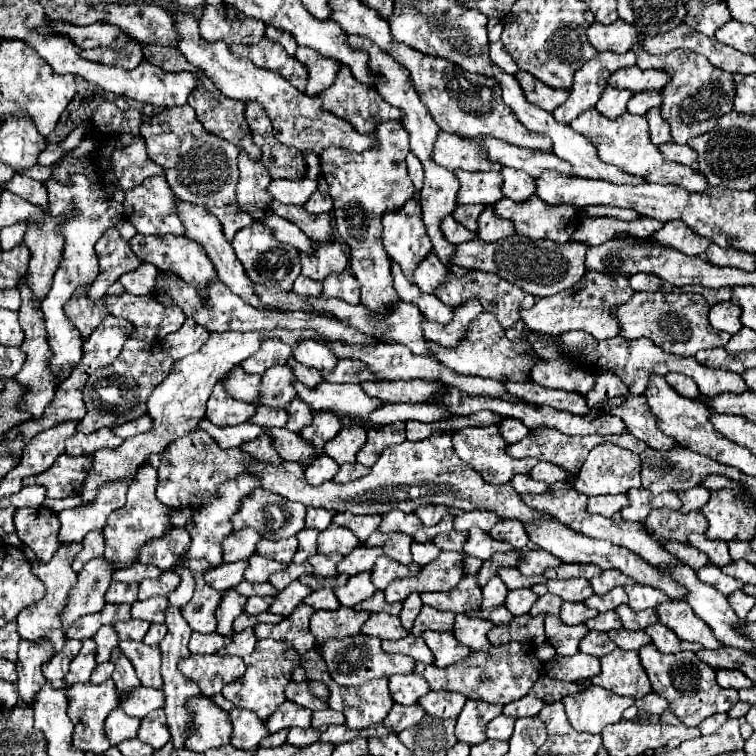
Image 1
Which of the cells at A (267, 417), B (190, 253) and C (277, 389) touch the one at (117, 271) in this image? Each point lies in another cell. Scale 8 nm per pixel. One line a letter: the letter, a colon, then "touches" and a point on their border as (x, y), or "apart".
A: apart
B: touches (133, 252)
C: apart

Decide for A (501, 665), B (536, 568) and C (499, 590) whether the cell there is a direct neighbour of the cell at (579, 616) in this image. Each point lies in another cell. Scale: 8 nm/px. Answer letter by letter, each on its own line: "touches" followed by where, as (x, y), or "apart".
A: apart
B: apart
C: apart

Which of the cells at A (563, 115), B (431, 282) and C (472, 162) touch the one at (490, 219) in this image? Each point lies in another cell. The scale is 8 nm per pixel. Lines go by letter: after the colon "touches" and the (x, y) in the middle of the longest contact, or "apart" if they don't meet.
A: apart
B: apart
C: apart

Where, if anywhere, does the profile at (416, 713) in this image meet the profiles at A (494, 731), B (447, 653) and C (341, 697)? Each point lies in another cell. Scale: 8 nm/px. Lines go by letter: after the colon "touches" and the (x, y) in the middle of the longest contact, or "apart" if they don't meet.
A: apart
B: apart
C: touches (388, 712)

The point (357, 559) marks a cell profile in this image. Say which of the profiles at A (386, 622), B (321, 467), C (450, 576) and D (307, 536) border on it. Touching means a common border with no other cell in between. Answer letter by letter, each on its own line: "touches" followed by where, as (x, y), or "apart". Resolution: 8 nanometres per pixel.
A: apart
B: apart
C: apart
D: apart

